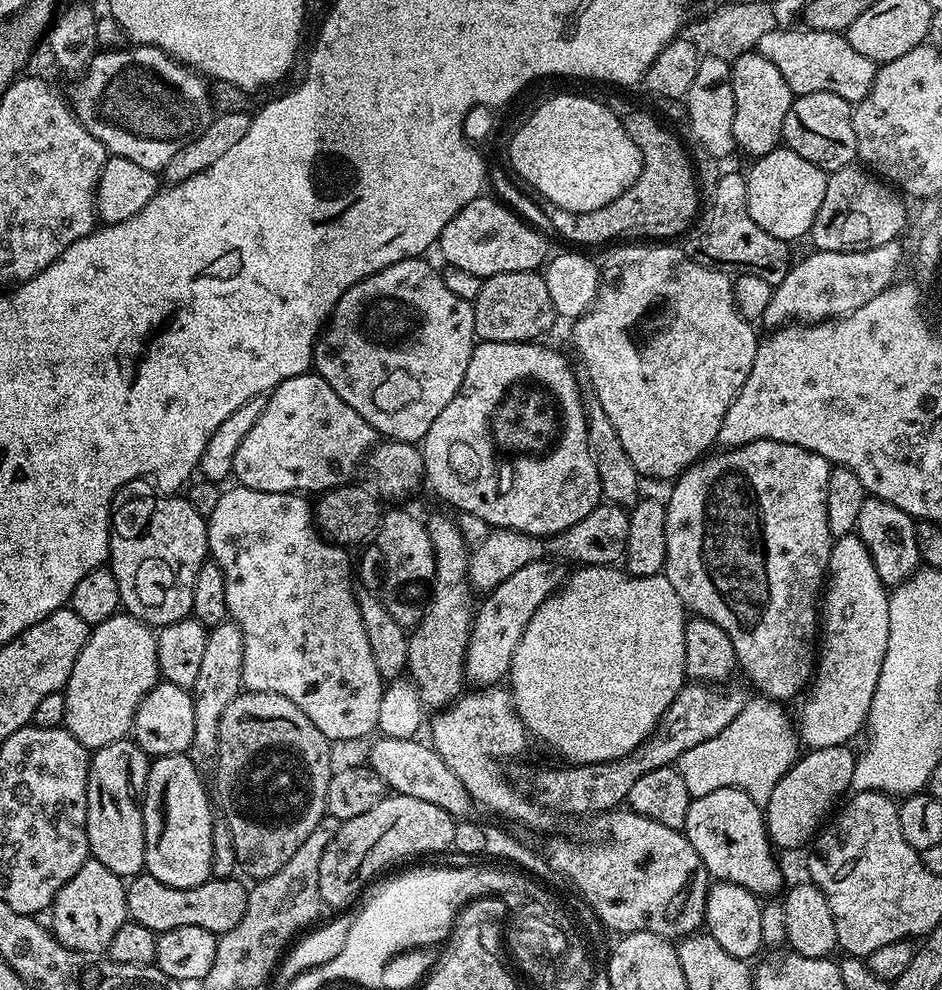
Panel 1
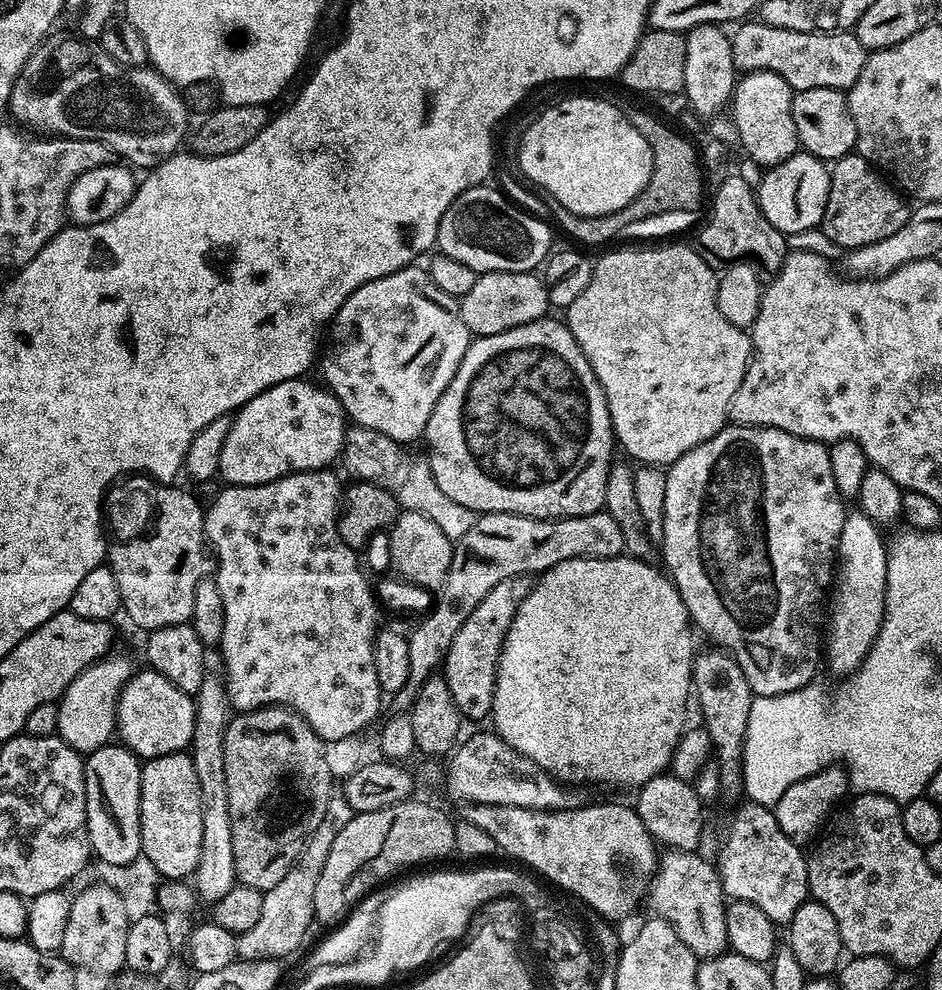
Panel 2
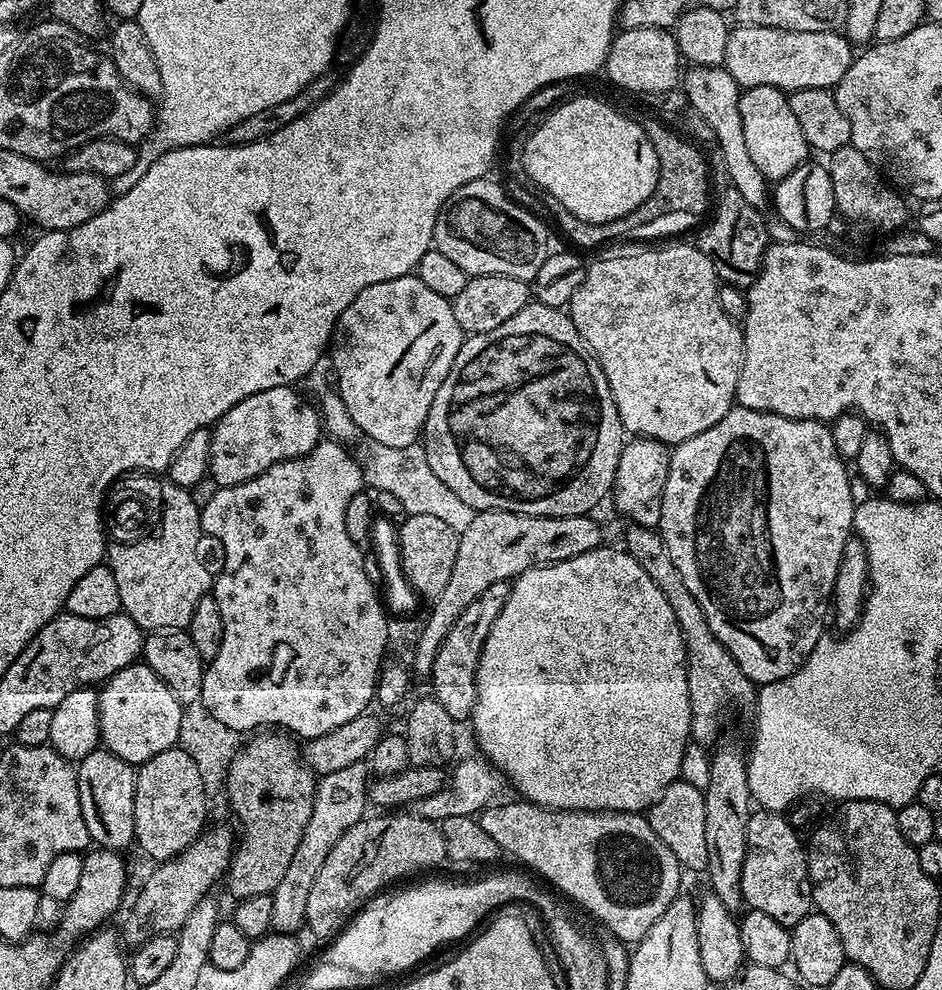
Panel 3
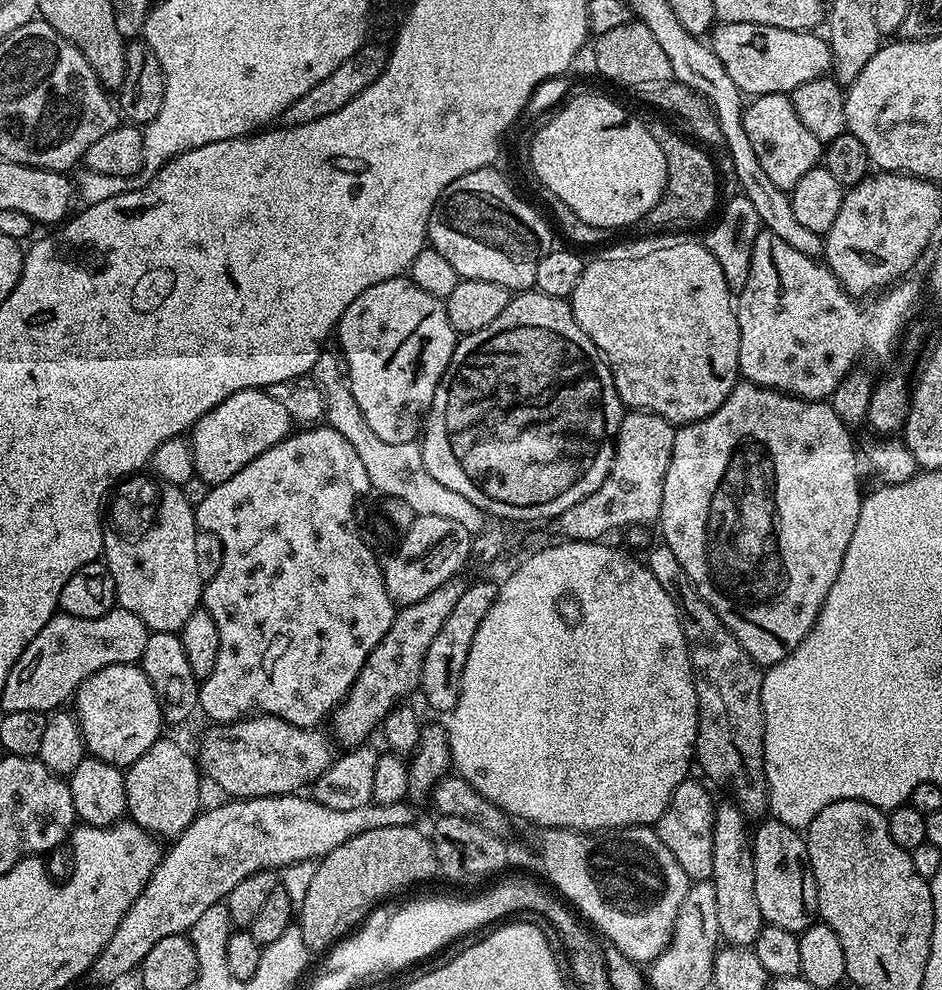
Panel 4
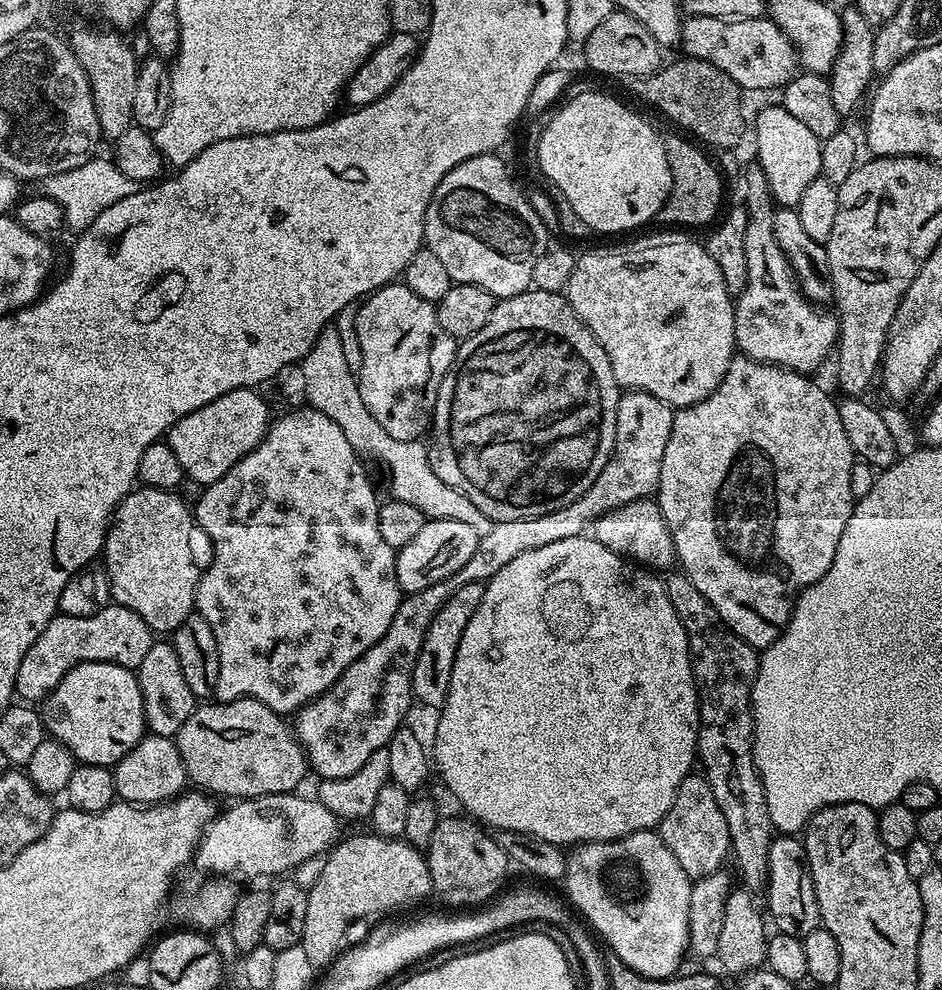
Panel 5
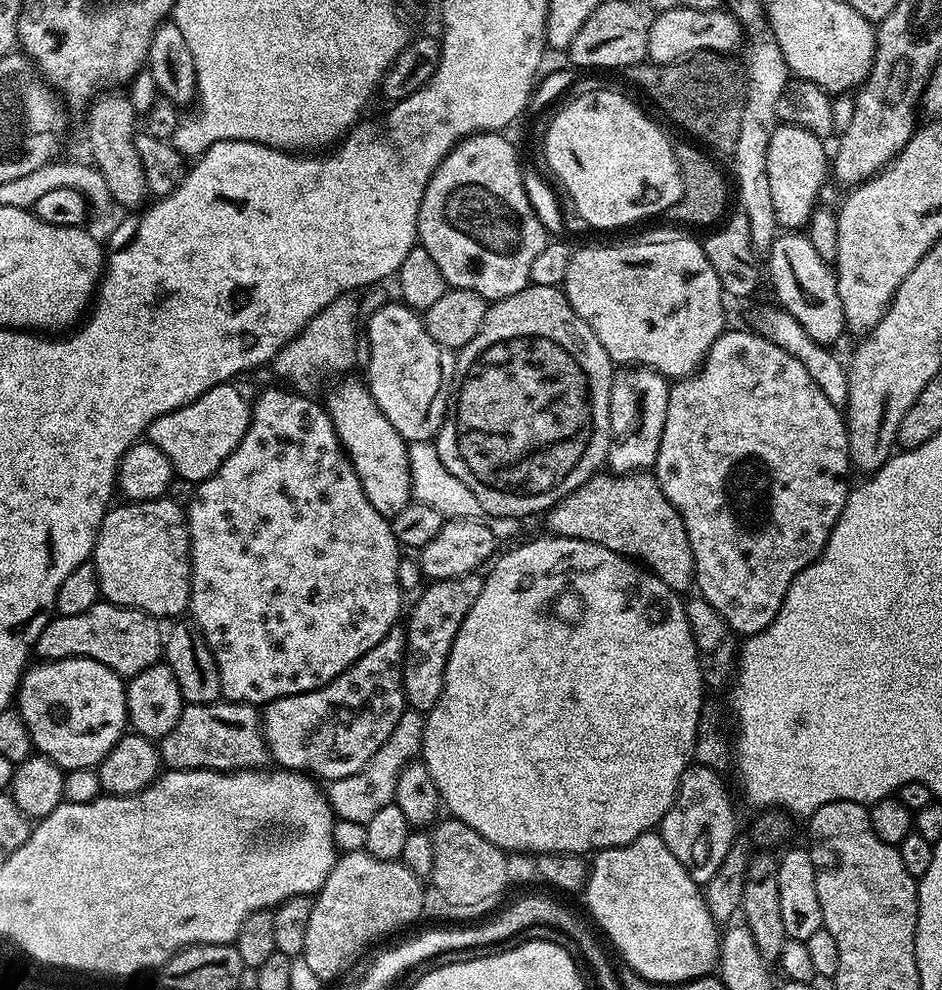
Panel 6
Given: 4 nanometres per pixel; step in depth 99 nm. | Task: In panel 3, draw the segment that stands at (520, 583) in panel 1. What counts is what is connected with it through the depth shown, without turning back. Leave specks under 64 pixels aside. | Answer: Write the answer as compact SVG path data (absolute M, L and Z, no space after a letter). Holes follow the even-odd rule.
M507 580L494 582L462 614L458 614L458 622L450 626L450 634L446 634L446 642L442 642L442 650L438 650L438 658L434 658L434 666L430 675L432 688L431 695L436 697L438 702L457 722L468 722L472 719L472 711L476 705L476 675L478 674L478 662L482 658L482 646L490 634L490 626L502 614L506 606L506 598L512 589L511 583Z

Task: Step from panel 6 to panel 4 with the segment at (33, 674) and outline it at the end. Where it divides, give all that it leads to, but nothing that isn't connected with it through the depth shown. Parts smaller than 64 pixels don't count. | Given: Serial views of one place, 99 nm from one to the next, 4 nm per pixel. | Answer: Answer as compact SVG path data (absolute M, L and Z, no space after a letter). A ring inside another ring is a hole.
M115 664L98 670L81 682L74 697L75 704L74 715L84 735L85 749L99 760L110 762L121 770L138 762L138 758L142 758L142 754L146 754L146 750L150 750L150 746L154 746L154 742L161 739L163 732L160 731L165 731L166 728L164 715L154 694L154 686L150 686L150 678L146 678L144 669L136 664Z

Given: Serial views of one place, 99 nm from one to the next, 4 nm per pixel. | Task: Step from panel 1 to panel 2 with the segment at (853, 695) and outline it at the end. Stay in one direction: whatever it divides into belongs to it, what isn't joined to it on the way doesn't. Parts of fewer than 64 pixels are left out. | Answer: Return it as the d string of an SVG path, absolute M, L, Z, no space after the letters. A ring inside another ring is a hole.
M859 510L849 511L842 522L842 534L836 547L834 587L830 592L832 621L826 624L826 664L836 672L855 672L882 626L888 549L880 532L870 517Z

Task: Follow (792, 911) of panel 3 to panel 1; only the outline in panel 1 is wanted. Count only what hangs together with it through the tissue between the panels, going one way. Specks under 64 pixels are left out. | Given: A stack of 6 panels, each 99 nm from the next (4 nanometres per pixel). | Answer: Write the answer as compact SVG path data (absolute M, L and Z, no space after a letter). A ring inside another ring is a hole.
M719 788L695 797L688 805L682 831L694 850L698 850L709 877L742 886L758 898L775 897L775 892L785 887L784 876L776 865L777 853L769 839L765 813L742 789Z

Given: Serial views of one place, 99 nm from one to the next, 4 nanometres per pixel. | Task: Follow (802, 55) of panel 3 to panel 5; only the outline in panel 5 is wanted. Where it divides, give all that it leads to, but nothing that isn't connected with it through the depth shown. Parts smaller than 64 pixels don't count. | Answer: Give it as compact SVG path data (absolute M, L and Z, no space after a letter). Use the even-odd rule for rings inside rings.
M688 16L682 24L682 48L693 60L705 60L718 66L742 90L764 92L767 88L779 89L792 79L798 68L796 48L788 41L786 34L770 18L758 20L723 20L709 16Z

